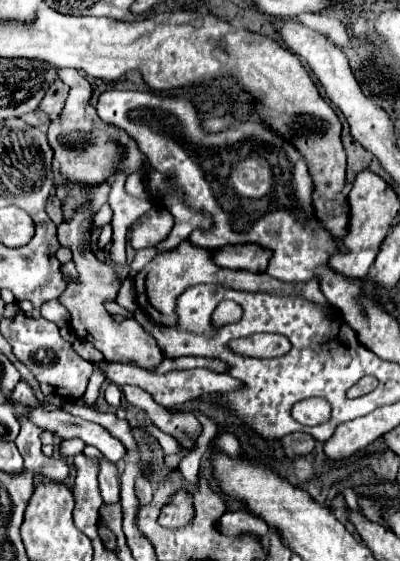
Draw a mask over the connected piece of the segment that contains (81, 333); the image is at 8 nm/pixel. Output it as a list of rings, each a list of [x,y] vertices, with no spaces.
[[[86,201],[76,209],[76,213],[70,221],[62,221],[58,225],[58,241],[62,247],[72,251],[72,261],[78,271],[76,279],[70,275],[64,275],[66,289],[64,289],[62,297],[58,297],[58,301],[68,309],[70,325],[72,325],[76,337],[80,341],[92,343],[98,351],[104,353],[106,361],[118,361],[118,363],[140,367],[144,371],[154,373],[154,369],[164,361],[156,339],[134,319],[127,318],[120,323],[114,321],[112,315],[108,313],[108,309],[104,307],[106,301],[116,301],[118,291],[122,287],[122,279],[118,277],[118,273],[114,271],[114,267],[108,261],[100,261],[98,257],[94,257],[92,243],[90,243],[92,217],[94,215]]]

